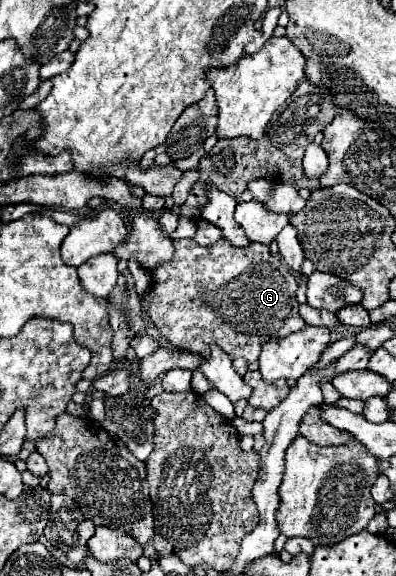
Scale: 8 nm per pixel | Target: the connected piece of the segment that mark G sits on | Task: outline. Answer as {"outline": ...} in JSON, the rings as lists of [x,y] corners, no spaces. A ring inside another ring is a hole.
{"outline":[[[180,239],[174,241],[174,249],[176,253],[170,263],[150,271],[152,279],[158,283],[152,289],[150,317],[158,327],[158,331],[172,345],[206,359],[210,355],[210,343],[216,343],[230,359],[242,357],[248,363],[254,363],[258,361],[262,343],[304,329],[306,323],[298,313],[298,301],[296,301],[298,281],[292,275],[292,269],[282,261],[282,257],[272,255],[266,245],[250,243],[248,247],[238,249],[224,239],[216,245],[202,247],[192,239]]]}

